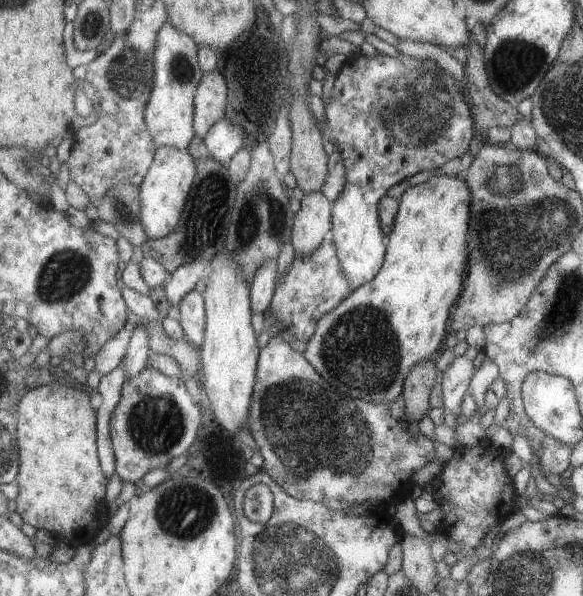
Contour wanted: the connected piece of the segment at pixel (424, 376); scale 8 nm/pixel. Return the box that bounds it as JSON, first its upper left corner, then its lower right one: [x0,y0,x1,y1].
[402,358,437,423]

